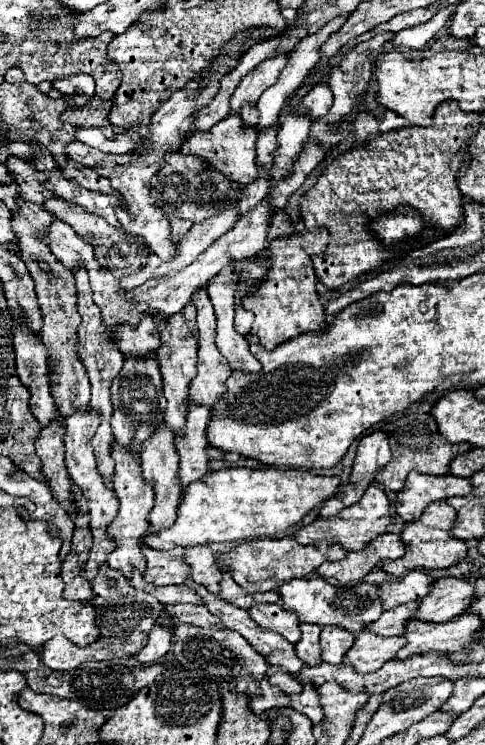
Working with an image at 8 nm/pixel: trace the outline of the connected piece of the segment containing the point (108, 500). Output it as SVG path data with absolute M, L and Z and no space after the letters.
M92 410L76 412L76 414L66 418L66 436L64 436L64 444L66 444L66 468L68 468L68 474L70 474L72 482L82 490L82 496L86 498L88 516L90 516L90 530L92 530L92 536L94 536L94 546L92 546L92 550L88 554L88 560L80 568L80 574L84 574L84 578L88 578L90 582L96 576L98 566L106 562L108 552L112 552L112 548L116 546L115 542L112 542L106 536L106 528L108 528L108 524L118 514L118 498L116 498L116 494L110 488L104 486L104 480L102 480L102 476L98 472L98 466L96 466L92 444L90 444L98 424L100 424L100 418L98 418L96 412L92 412Z

